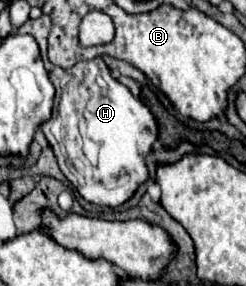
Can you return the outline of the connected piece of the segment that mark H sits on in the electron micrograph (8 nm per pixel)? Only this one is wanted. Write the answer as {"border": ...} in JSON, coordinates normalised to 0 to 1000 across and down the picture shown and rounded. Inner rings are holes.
{"border":[[[191,56],[118,70],[77,98],[85,119],[142,126],[199,273],[224,308],[248,308],[240,378],[224,406],[167,441],[167,455],[215,510],[248,601],[354,706],[402,720],[484,720],[541,685],[573,636],[598,629],[598,580],[581,545],[638,490],[638,427],[606,378],[565,343],[549,343],[524,308],[451,266],[435,224],[411,203],[321,217],[280,245],[207,231],[191,210],[199,105],[207,70]],[[264,273],[280,273],[272,294],[256,294]]]}

